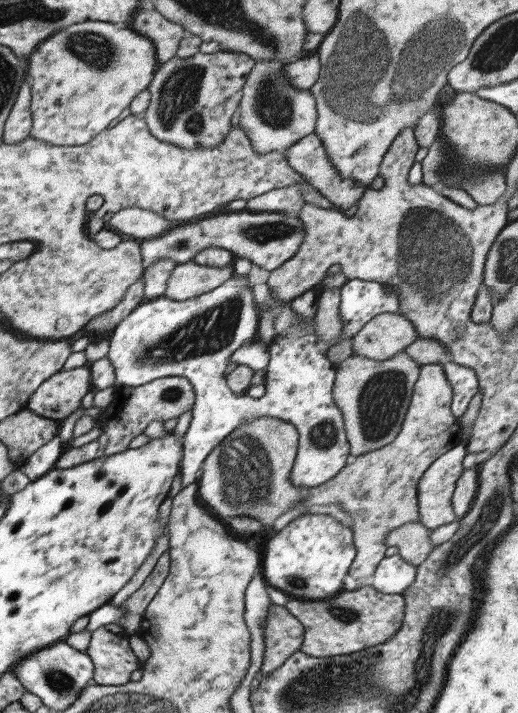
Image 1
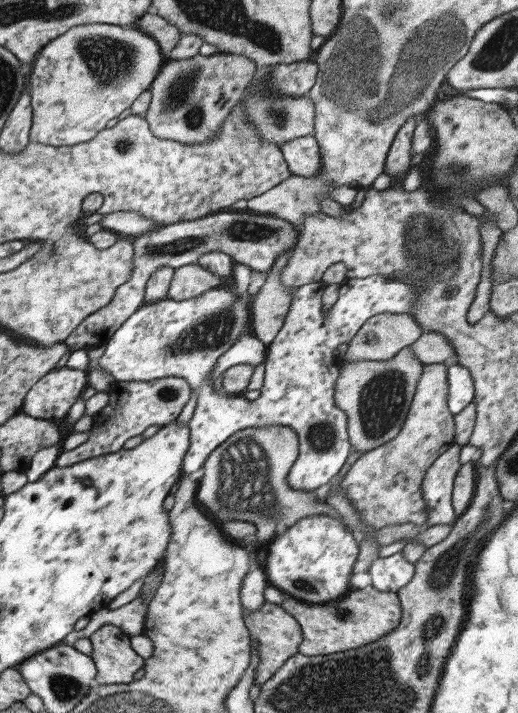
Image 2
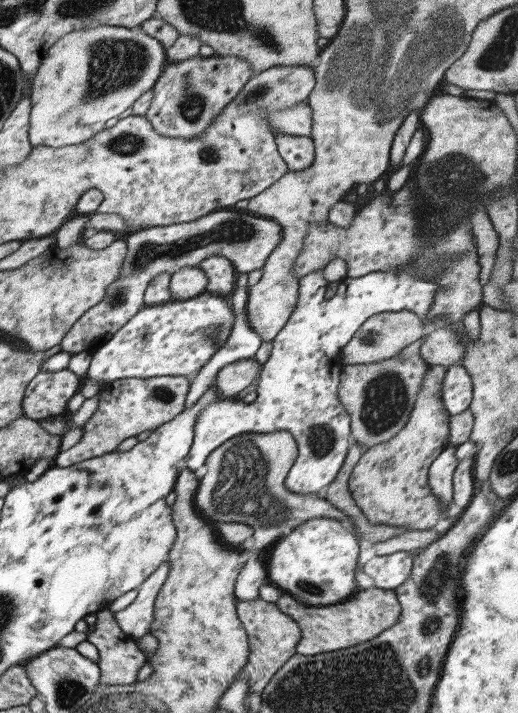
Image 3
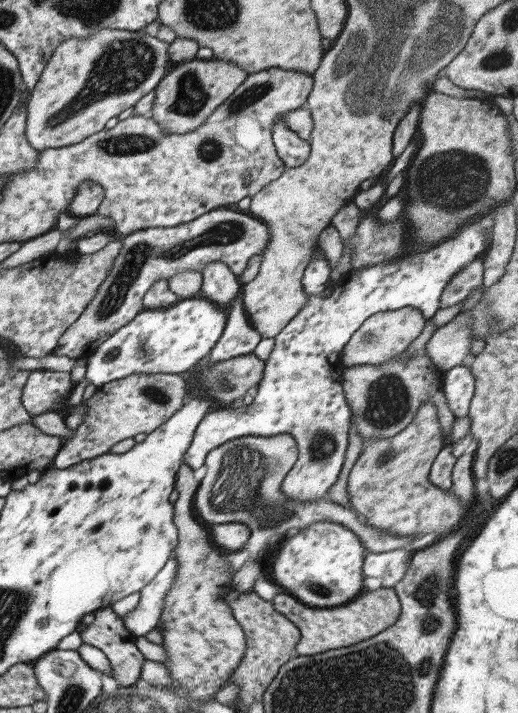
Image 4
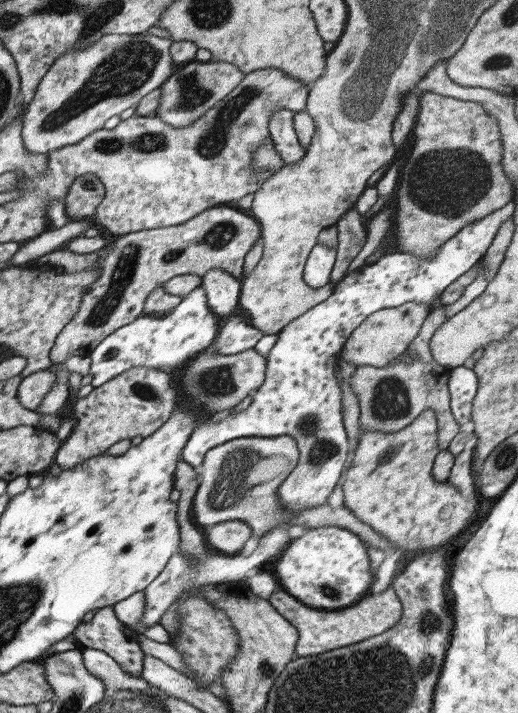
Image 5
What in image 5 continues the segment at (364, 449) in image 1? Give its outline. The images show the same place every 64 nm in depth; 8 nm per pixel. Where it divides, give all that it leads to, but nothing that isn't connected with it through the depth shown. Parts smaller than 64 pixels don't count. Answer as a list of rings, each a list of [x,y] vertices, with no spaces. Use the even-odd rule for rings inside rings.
[[[439,306],[435,310],[429,312],[429,316],[425,318],[417,338],[409,344],[407,352],[401,354],[397,360],[391,360],[385,368],[373,368],[373,366],[361,366],[355,370],[353,378],[351,378],[351,386],[353,392],[359,400],[359,428],[365,432],[399,432],[403,428],[407,428],[421,412],[431,410],[437,418],[437,446],[439,450],[447,450],[451,440],[461,434],[459,432],[459,424],[455,422],[453,414],[451,414],[451,396],[449,390],[445,386],[445,376],[449,372],[449,368],[445,366],[437,366],[431,358],[431,348],[429,342],[435,334],[435,330],[447,322],[447,306]]]

